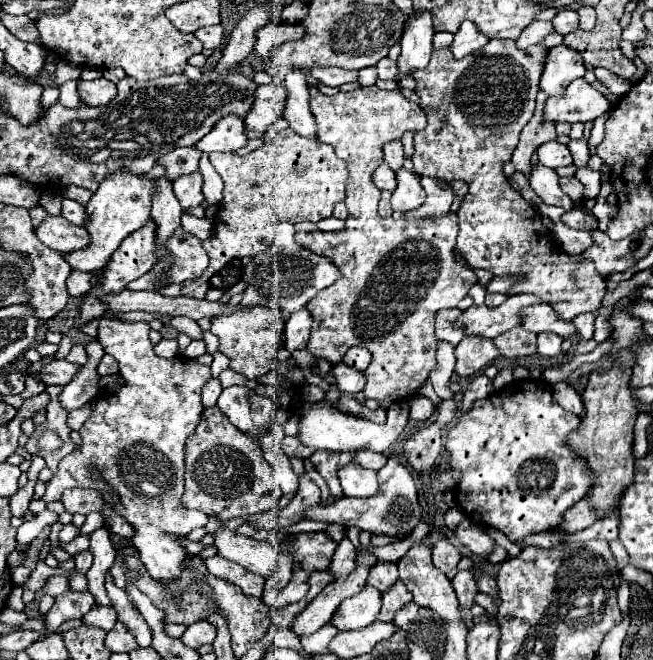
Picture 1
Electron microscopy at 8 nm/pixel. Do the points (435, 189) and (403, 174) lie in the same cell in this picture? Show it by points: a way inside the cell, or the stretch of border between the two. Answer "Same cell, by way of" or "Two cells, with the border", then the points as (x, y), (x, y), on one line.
Two cells, with the border (406, 212), (415, 210), (415, 208), (421, 206), (421, 204), (423, 204), (423, 202), (425, 201), (425, 189), (421, 184), (420, 177)

